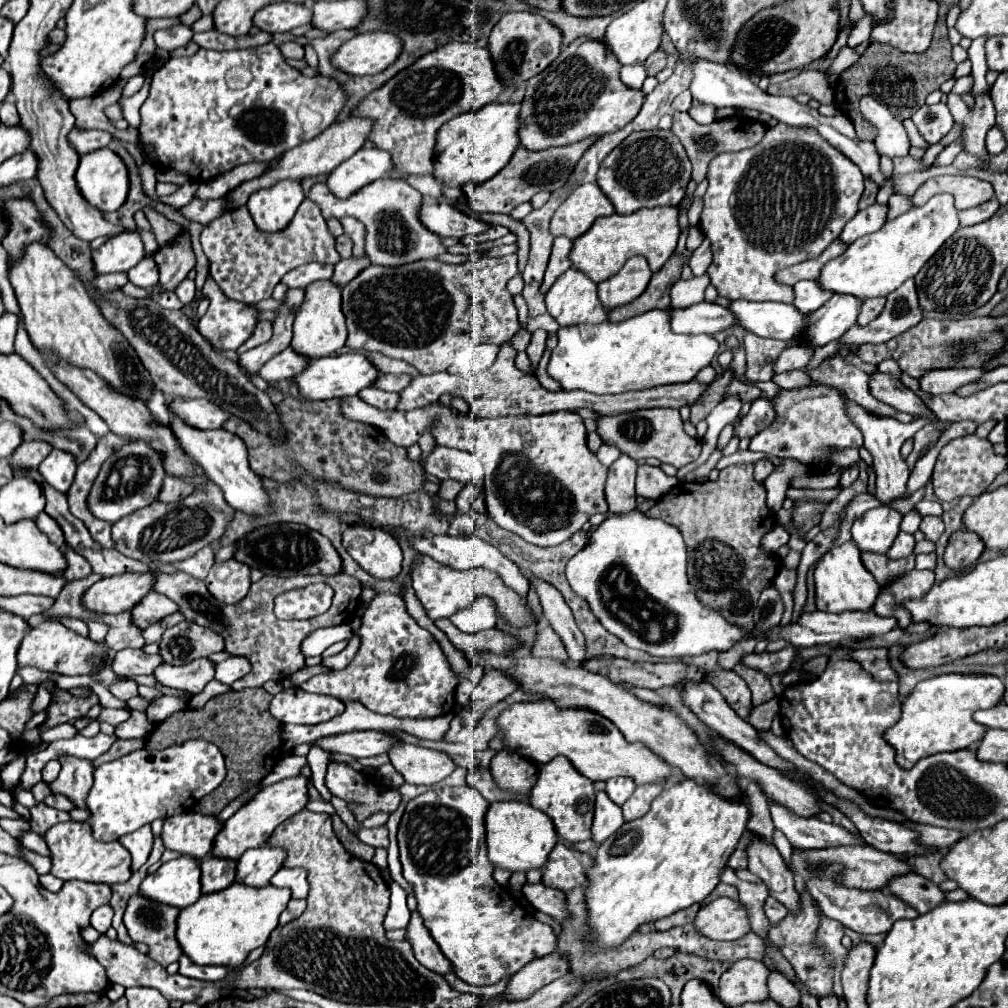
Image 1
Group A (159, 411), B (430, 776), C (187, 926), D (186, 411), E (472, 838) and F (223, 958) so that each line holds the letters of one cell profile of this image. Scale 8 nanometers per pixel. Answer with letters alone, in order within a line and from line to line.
A
B
C F
D
E

